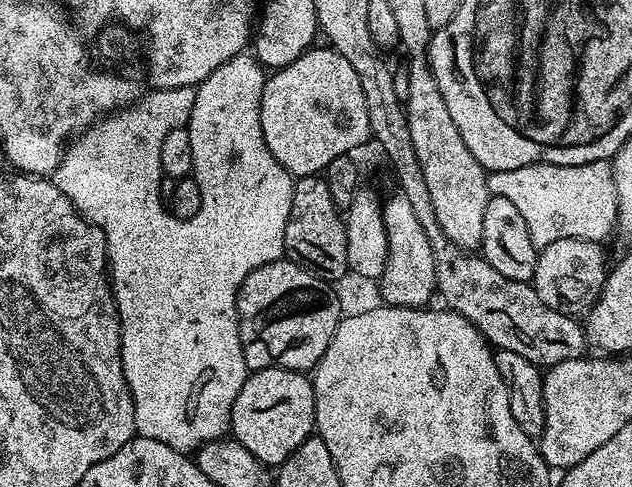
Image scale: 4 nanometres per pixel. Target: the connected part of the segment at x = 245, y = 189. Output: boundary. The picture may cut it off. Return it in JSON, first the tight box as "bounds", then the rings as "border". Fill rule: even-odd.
{"bounds":[53,52,295,454],"border":[[[250,52],[239,53],[233,59],[221,63],[213,75],[209,75],[195,89],[195,102],[191,105],[191,116],[185,122],[189,131],[189,143],[193,147],[193,176],[201,187],[201,211],[189,219],[177,219],[165,204],[165,189],[159,184],[165,181],[161,161],[155,161],[155,153],[139,153],[135,149],[135,117],[139,113],[130,113],[126,107],[106,116],[100,117],[95,124],[83,130],[78,137],[68,144],[59,166],[55,169],[53,180],[62,193],[70,199],[73,207],[85,220],[96,225],[105,235],[107,244],[107,268],[111,283],[111,297],[115,301],[115,310],[119,313],[121,327],[121,363],[125,383],[131,392],[135,404],[135,431],[138,436],[157,439],[157,443],[165,443],[177,451],[190,454],[200,449],[205,443],[215,441],[224,436],[231,427],[231,412],[237,399],[237,391],[245,383],[249,375],[245,355],[239,338],[239,312],[235,306],[235,298],[239,296],[239,284],[257,267],[265,267],[265,263],[273,263],[284,256],[285,223],[289,223],[289,211],[293,207],[293,187],[295,181],[291,174],[283,169],[281,163],[273,157],[266,146],[265,135],[262,134],[259,104],[265,80],[265,69]]]}

